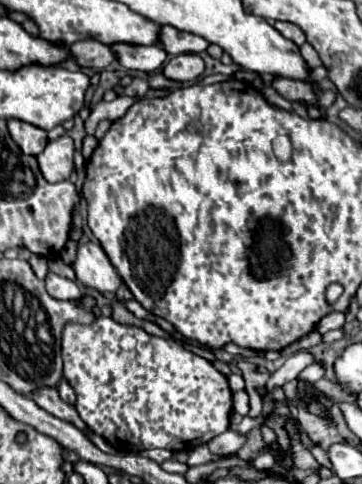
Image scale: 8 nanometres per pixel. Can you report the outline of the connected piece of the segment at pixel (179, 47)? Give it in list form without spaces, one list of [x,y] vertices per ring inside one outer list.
[[[161,25],[163,31],[163,43],[159,43],[169,55],[179,55],[179,53],[201,53],[207,49],[207,41],[199,35],[191,35],[185,31],[179,31],[171,25]]]

